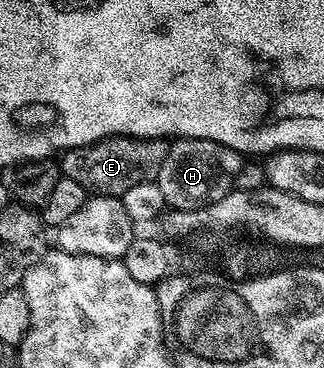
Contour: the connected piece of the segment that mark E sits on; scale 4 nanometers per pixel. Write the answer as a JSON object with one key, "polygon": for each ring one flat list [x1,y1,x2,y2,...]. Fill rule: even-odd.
{"polygon":[[104,136,82,148,62,151,60,171,67,178,79,182,86,193,118,198,139,182,156,181,159,170,169,153,170,141,165,138,138,139,131,136]]}

